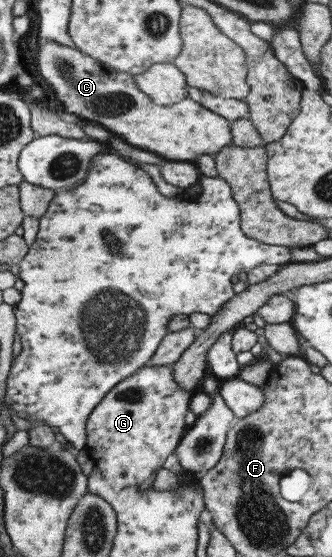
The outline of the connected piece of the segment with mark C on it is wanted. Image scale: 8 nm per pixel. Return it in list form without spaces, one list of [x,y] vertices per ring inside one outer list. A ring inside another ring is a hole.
[[[38,41],[37,67],[42,78],[51,86],[56,98],[64,104],[65,111],[83,118],[85,121],[100,124],[113,136],[125,138],[131,146],[155,152],[169,161],[193,162],[198,156],[217,154],[232,141],[231,122],[226,118],[203,108],[188,96],[169,106],[159,106],[136,86],[131,74],[116,71],[96,58],[85,54],[79,48],[71,48],[57,42]]]

